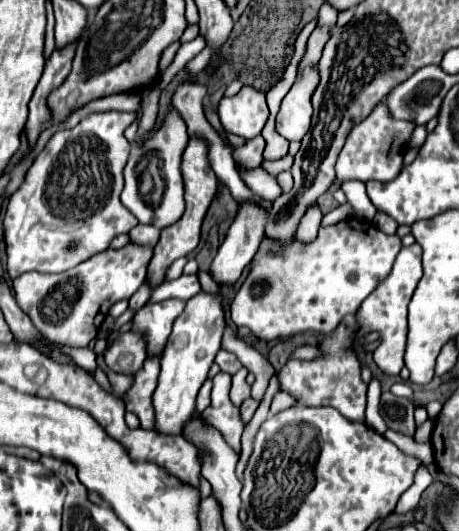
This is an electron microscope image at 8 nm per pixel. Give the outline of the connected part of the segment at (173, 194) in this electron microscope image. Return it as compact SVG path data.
M168 105L166 117L140 145L134 145L124 169L122 205L140 221L154 227L168 227L180 219L184 211L184 189L180 175L180 159L188 143L188 129L174 105Z

